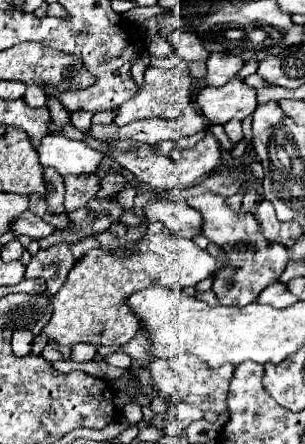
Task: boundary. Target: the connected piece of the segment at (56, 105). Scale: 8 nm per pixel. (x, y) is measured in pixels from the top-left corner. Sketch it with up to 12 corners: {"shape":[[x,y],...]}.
{"shape":[[47,95],[47,109],[61,131],[71,123],[69,111],[55,95]]}

